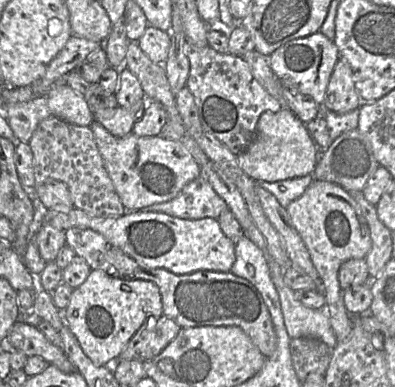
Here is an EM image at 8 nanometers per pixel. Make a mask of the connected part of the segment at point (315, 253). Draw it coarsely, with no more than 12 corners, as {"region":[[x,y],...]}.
{"region":[[314,179],[285,209],[322,283],[337,342],[352,329],[338,271],[371,248],[348,191]]}

